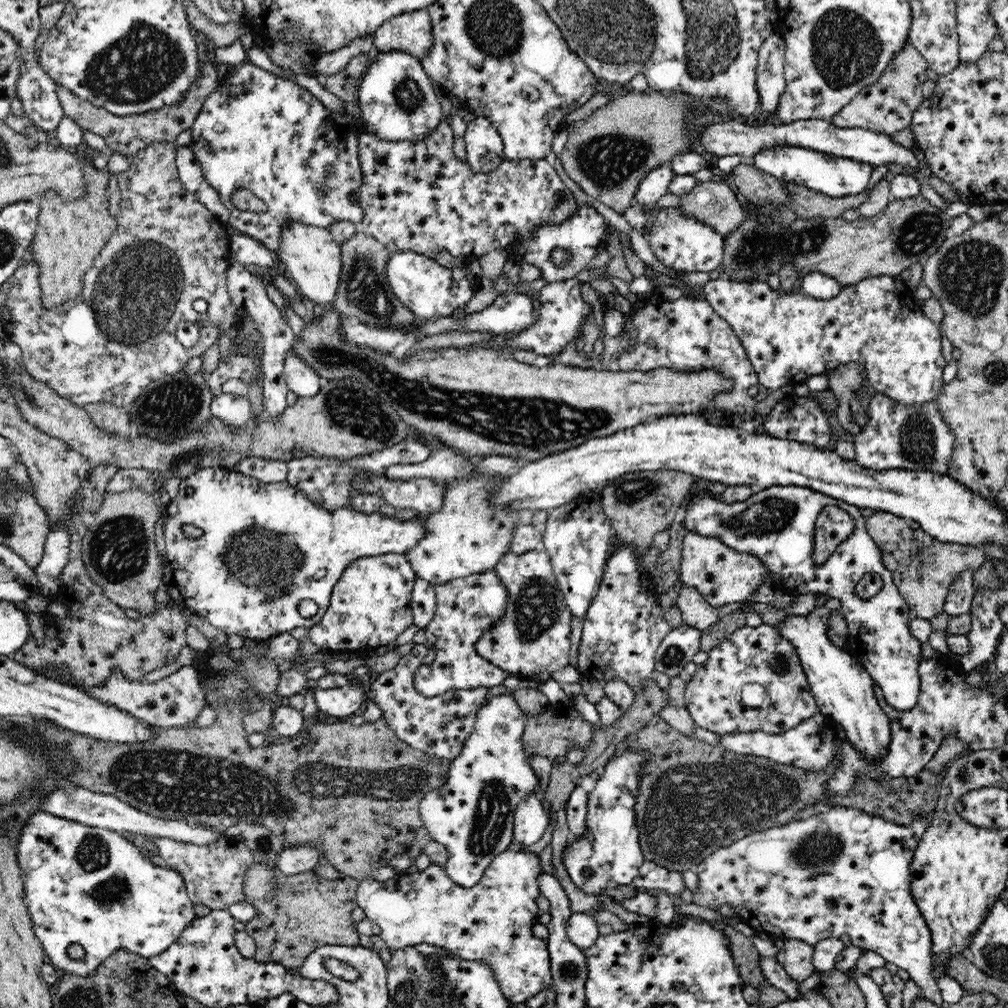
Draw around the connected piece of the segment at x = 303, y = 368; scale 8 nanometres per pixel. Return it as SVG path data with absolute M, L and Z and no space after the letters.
M292 349L288 350L284 362L284 377L289 390L298 398L316 396L320 392L320 377L302 358L297 358Z

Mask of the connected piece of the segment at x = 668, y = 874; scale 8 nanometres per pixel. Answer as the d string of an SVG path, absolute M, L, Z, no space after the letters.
M644 861L640 866L639 874L634 878L633 887L642 891L656 893L662 891L666 894L682 893L686 889L682 874L656 865L656 862Z

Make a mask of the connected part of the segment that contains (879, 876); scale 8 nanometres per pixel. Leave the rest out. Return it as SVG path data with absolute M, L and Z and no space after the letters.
M830 806L820 814L808 816L808 818L804 820L794 819L784 824L784 826L774 826L774 828L762 832L748 834L748 836L734 842L731 846L716 850L716 853L713 853L709 858L706 858L696 868L695 872L698 874L698 881L700 883L698 888L693 891L694 903L697 906L704 906L709 910L716 910L717 912L724 904L728 904L737 911L735 917L739 922L750 926L756 933L767 932L768 934L774 934L778 939L784 940L789 938L790 940L803 940L808 944L815 945L825 938L834 937L839 939L842 934L848 934L851 938L851 944L854 946L858 946L858 948L863 950L877 952L885 961L892 962L892 964L896 964L898 968L907 970L911 980L916 982L916 985L924 992L925 998L932 1001L934 1004L937 1004L939 1007L942 1007L944 1005L942 994L940 993L938 982L932 977L931 971L931 954L933 953L933 950L931 949L931 930L928 928L928 925L926 925L926 921L924 921L924 917L922 917L922 913L920 913L911 893L913 878L911 873L911 862L915 856L918 843L923 838L922 834L924 834L926 828L928 828L928 824L930 824L930 818L932 818L932 813L915 818L908 826L902 826L861 810L843 806Z

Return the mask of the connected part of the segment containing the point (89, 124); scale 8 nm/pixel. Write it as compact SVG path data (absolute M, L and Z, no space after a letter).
M207 64L204 67L204 74L201 73L196 77L188 92L178 102L163 106L158 110L126 117L109 113L105 108L97 107L88 100L74 95L72 91L62 87L62 85L57 85L56 92L65 116L75 120L83 131L89 130L89 132L93 132L104 139L112 152L134 157L140 150L144 150L148 144L174 142L180 132L190 129L193 120L196 120L197 114L203 107L205 98L218 88L220 76L218 68Z

